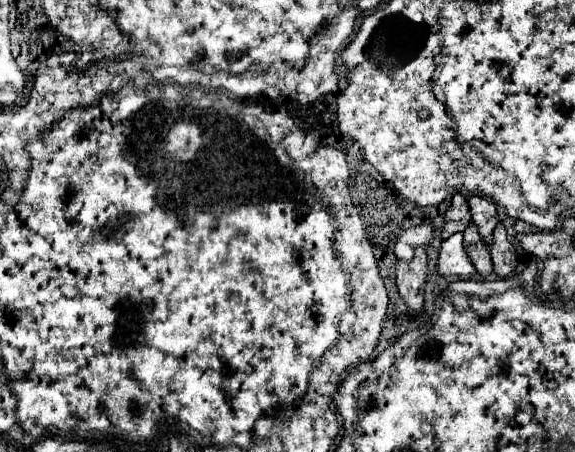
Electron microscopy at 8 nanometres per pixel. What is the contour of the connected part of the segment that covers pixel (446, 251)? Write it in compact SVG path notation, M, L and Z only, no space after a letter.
M457 232L443 242L439 254L439 274L459 278L471 278L477 274L473 262L467 258L467 252L463 248L463 232Z

